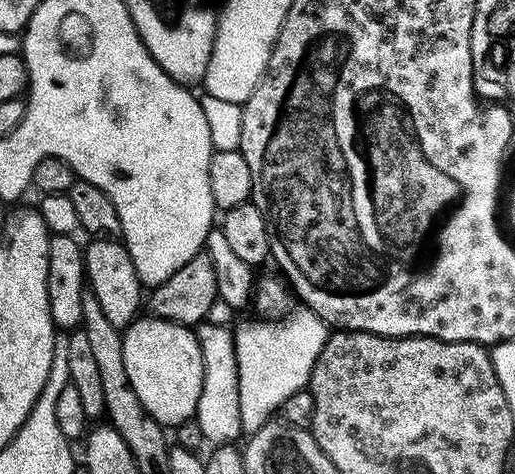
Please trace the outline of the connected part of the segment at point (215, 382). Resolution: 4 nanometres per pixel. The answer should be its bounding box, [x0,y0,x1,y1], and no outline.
[195,321,242,445]

